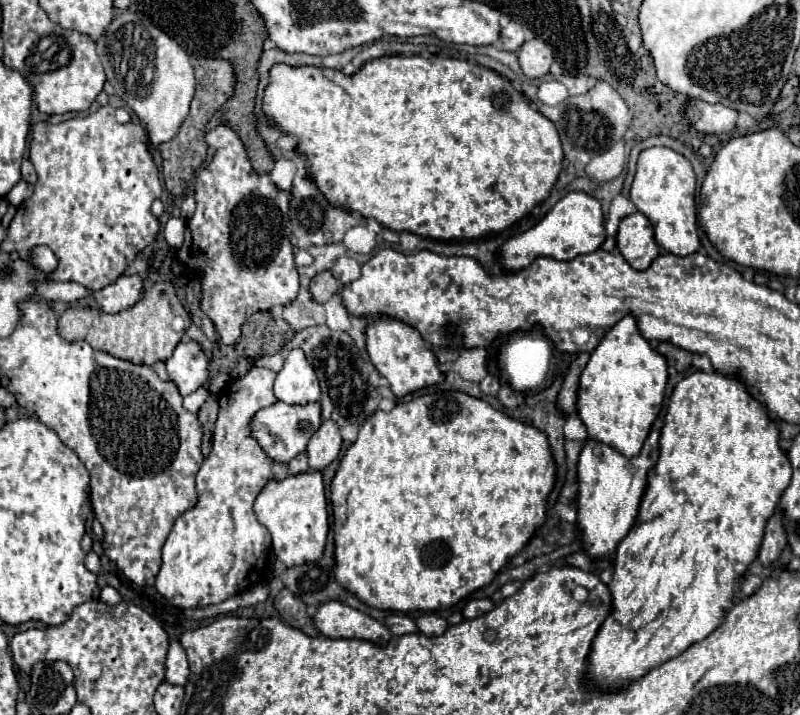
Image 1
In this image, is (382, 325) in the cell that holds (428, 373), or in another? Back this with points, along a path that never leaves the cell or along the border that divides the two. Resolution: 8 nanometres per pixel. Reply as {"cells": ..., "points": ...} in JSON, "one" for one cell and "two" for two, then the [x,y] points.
{"cells":"one","points":[[411,380],[395,367]]}

